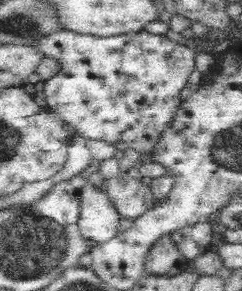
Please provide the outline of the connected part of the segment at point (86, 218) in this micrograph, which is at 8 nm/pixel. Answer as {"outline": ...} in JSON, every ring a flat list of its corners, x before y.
{"outline":[[87,181,78,194,80,214,78,226,86,245,90,248,108,242,118,232,120,213,108,198,104,188]]}

